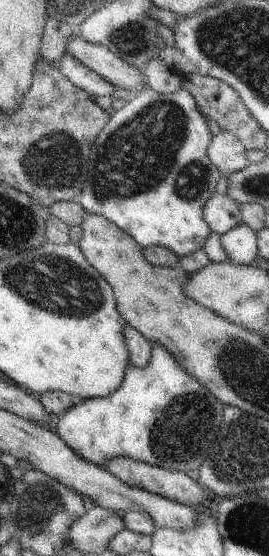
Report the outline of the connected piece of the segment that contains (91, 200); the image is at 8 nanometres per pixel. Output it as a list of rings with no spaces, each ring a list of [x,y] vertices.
[[[149,86],[110,117],[110,122],[92,144],[87,164],[87,177],[82,194],[76,200],[83,210],[104,216],[127,232],[143,249],[150,246],[166,246],[178,258],[188,256],[204,248],[211,233],[203,217],[205,204],[215,195],[216,184],[222,178],[206,154],[214,135],[206,119],[199,112],[198,104],[188,88],[181,87],[172,94],[158,94]]]

